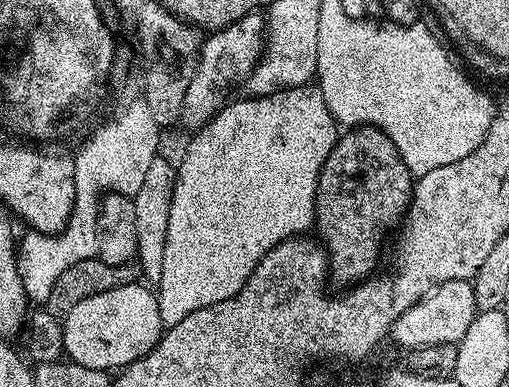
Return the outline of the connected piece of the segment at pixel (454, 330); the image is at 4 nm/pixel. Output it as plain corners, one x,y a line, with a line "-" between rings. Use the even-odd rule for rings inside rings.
451,280
445,284
439,284
434,291
429,292
406,314
394,322
390,333
391,343
396,343
403,350
421,348
422,346
434,346
435,344
460,343
460,339
466,334
470,322
476,317
478,309
472,284
466,280

